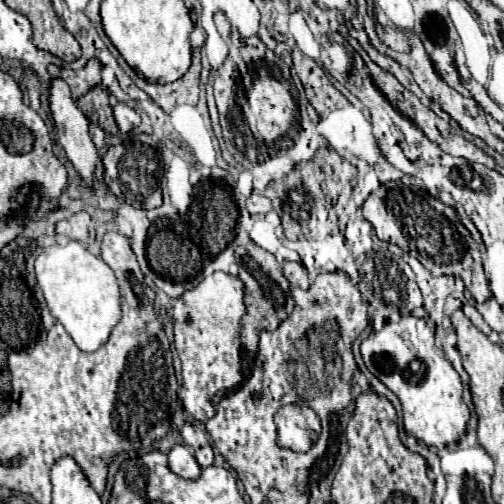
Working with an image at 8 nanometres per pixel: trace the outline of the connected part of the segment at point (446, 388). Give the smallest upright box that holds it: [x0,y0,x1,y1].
[362,315,470,447]

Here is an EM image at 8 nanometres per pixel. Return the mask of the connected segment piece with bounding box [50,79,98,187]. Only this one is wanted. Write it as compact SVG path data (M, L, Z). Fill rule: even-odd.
M54 79L50 83L50 109L52 109L54 121L56 121L56 129L58 129L58 143L64 147L70 163L74 165L76 173L82 177L82 185L92 187L94 185L94 169L96 169L96 161L98 161L98 151L96 151L96 147L94 147L94 143L88 135L90 121L76 107L76 103L72 103L70 89L62 79Z

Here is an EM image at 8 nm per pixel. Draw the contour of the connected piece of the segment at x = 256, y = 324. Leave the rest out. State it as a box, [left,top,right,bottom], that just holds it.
[236,243,294,353]

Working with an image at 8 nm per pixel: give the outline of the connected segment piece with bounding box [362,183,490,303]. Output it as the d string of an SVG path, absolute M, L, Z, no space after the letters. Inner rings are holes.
M396 185L394 191L378 189L362 205L364 217L372 223L380 241L394 243L406 253L422 259L422 265L432 275L456 275L464 281L470 295L482 303L490 297L490 287L482 269L482 253L470 231L460 223L454 207L432 197L428 191L412 185ZM450 221L450 225L448 225Z

